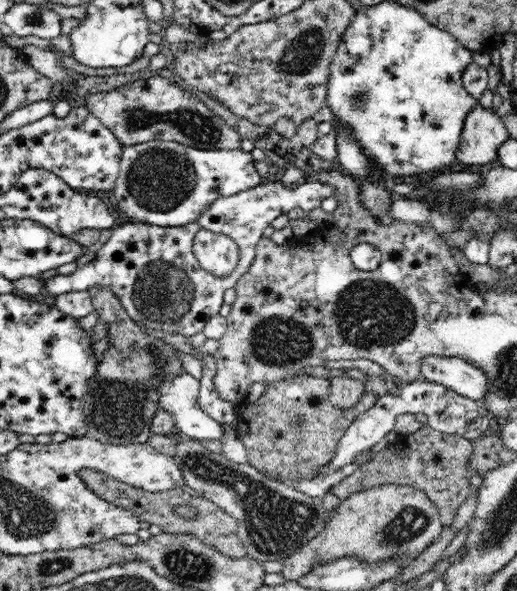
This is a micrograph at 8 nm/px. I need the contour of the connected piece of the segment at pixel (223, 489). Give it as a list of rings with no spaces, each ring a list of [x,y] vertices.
[[[196,440],[178,443],[175,445],[175,449],[177,453],[173,459],[182,471],[184,483],[202,493],[206,499],[213,501],[219,508],[238,520],[238,536],[247,551],[247,555],[252,559],[259,562],[282,562],[292,553],[296,553],[296,549],[307,545],[311,540],[314,540],[314,537],[319,537],[327,529],[330,511],[324,508],[323,497],[311,497],[297,491],[286,482],[265,477],[264,474],[248,464],[236,465],[227,459],[223,453],[210,453],[204,445]]]

